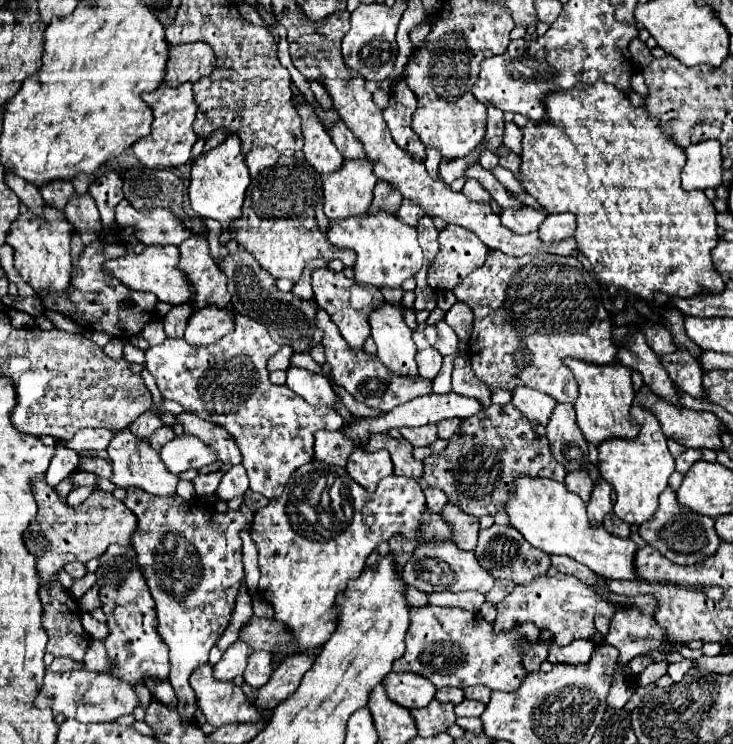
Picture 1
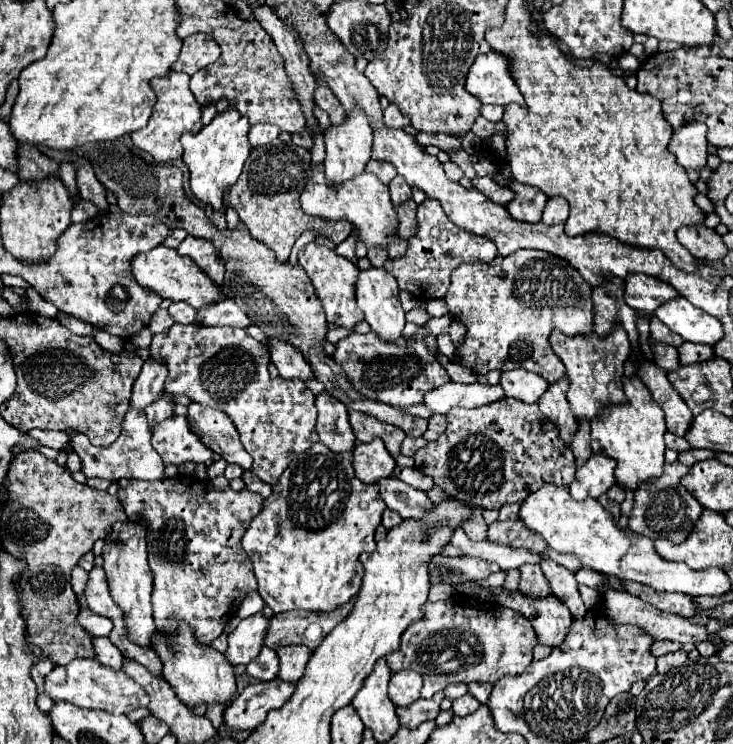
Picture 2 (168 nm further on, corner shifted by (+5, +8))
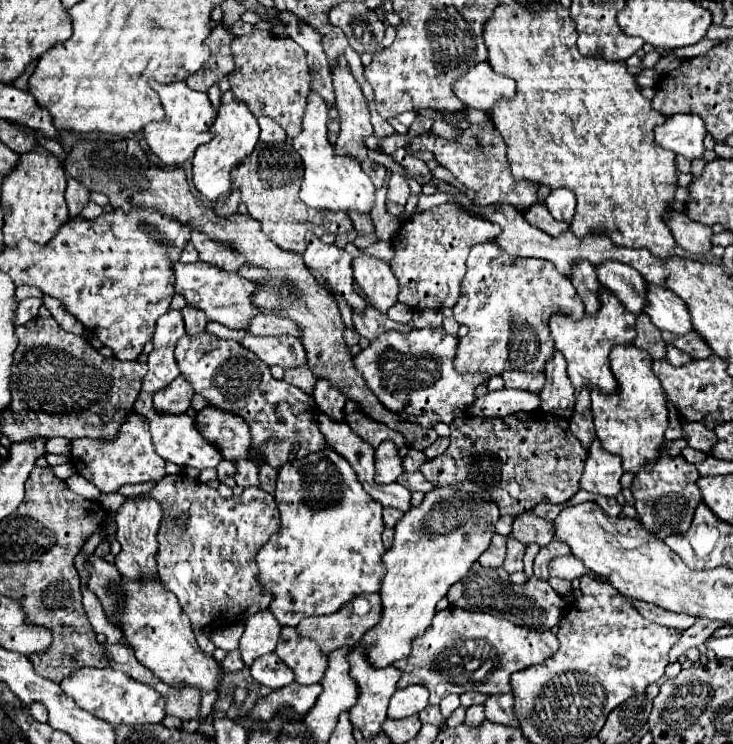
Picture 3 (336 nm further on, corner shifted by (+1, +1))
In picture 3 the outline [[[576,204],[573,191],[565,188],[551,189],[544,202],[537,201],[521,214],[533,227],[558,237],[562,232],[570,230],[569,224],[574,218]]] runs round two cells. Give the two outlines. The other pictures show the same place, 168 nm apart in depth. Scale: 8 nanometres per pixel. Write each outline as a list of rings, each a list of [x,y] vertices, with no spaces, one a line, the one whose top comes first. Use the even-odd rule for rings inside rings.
[[[565,188],[551,189],[543,203],[557,221],[569,224],[572,222],[577,204],[573,191]]]
[[[537,201],[529,210],[521,212],[521,214],[530,225],[538,227],[538,229],[544,231],[544,233],[549,233],[552,237],[558,237],[562,232],[570,230],[569,223],[554,219],[543,202]]]

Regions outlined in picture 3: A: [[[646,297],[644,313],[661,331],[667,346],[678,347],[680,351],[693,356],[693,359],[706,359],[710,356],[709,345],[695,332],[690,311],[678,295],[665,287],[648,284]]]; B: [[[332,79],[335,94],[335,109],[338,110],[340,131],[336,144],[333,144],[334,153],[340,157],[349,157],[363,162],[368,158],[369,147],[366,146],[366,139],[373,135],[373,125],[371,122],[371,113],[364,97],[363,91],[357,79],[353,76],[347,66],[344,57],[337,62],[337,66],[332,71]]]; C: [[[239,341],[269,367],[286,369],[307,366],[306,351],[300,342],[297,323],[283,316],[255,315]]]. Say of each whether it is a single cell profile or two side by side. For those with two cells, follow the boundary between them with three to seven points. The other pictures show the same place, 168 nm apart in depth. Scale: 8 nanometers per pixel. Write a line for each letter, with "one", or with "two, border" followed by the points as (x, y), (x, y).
A: two, border (694, 332), (682, 335), (668, 331), (662, 333)
B: one
C: two, border (246, 333), (252, 335), (291, 334), (298, 338)

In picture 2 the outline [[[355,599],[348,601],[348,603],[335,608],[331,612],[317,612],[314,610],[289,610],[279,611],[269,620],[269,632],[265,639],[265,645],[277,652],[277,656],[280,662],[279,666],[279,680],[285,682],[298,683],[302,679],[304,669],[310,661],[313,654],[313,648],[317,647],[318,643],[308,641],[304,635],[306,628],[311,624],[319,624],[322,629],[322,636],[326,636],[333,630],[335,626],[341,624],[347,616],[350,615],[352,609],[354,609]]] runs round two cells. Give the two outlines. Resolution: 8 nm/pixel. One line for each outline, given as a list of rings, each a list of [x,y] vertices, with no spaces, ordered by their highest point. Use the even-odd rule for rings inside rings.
[[[355,599],[335,608],[331,612],[317,612],[314,610],[279,611],[269,620],[269,632],[265,645],[276,651],[282,646],[305,644],[317,647],[318,643],[308,641],[304,635],[311,624],[319,624],[322,636],[326,636],[335,626],[341,624],[354,609]]]
[[[295,644],[277,648],[277,656],[280,662],[279,680],[298,683],[302,679],[304,669],[313,654],[312,646]]]

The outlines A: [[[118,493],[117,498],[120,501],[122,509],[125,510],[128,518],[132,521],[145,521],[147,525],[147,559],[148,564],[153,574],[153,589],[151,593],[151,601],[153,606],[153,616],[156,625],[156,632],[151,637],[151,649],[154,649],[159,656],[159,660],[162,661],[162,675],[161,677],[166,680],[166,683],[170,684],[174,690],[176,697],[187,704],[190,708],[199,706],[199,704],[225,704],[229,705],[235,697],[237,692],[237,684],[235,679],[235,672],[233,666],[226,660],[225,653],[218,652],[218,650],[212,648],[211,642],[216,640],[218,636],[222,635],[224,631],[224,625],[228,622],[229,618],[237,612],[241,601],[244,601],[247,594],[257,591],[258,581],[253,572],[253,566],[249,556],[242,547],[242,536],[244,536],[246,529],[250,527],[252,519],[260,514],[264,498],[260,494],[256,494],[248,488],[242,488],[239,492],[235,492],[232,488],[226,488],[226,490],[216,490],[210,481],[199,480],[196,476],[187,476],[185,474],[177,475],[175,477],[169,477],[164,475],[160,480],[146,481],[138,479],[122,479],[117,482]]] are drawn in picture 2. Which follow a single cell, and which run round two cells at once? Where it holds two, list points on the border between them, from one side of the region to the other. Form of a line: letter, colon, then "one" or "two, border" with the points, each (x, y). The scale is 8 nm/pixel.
A: two, border (156, 629), (172, 633), (182, 622), (185, 622), (191, 628), (198, 641), (210, 645)

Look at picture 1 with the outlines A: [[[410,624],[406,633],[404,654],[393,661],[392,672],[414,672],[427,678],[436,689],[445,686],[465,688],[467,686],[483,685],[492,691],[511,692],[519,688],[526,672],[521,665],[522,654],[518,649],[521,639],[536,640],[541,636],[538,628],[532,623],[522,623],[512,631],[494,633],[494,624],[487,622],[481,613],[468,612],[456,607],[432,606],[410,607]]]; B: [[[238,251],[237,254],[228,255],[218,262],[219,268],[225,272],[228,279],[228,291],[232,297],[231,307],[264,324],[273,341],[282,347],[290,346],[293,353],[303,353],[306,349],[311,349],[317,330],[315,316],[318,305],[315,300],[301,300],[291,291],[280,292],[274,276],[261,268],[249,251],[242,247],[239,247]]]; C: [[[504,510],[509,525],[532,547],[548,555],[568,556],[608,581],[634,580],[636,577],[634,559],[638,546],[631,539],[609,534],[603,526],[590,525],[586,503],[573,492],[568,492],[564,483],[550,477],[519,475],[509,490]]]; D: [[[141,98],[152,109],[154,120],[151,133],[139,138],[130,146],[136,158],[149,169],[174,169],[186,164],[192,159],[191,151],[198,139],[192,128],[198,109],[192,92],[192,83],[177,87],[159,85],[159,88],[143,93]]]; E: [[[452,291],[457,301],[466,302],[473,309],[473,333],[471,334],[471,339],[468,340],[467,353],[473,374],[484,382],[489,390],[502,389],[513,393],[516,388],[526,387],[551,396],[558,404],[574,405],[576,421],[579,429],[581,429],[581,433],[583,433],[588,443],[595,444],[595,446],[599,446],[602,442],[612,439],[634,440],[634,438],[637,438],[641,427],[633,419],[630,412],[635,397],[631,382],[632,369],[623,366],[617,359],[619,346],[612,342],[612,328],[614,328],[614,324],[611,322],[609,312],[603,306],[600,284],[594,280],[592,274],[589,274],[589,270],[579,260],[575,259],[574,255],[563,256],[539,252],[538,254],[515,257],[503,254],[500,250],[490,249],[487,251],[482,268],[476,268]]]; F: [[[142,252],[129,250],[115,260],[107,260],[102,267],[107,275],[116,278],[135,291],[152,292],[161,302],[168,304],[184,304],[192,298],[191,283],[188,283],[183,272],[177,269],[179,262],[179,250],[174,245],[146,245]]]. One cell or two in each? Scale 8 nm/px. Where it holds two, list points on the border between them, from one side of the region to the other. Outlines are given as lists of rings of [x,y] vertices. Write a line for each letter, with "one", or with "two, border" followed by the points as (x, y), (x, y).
A: one
B: one
C: one
D: one
E: two, border (617, 361), (598, 365), (569, 356), (562, 360), (577, 383), (578, 395), (574, 405)
F: one

